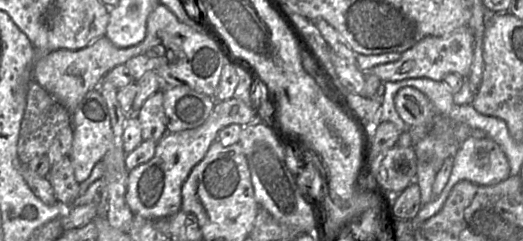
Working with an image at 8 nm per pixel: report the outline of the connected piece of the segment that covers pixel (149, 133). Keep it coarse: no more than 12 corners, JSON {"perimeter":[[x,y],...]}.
{"perimeter":[[163,91],[138,112],[143,140],[158,142],[167,133]]}

